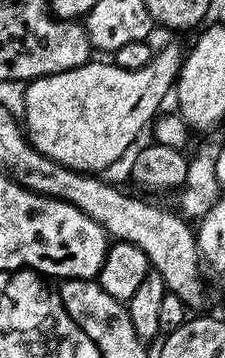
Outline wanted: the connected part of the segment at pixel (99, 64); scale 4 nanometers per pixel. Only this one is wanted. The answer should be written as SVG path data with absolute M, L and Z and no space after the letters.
M168 45L157 52L141 69L123 69L115 63L108 65L104 61L89 60L87 64L74 67L73 70L50 74L29 81L24 89L24 117L22 125L32 146L51 161L64 165L67 169L77 169L79 173L103 174L128 148L137 144L136 136L153 124L154 118L161 112L160 104L164 96L173 92L176 76L184 65L185 50L176 45Z

